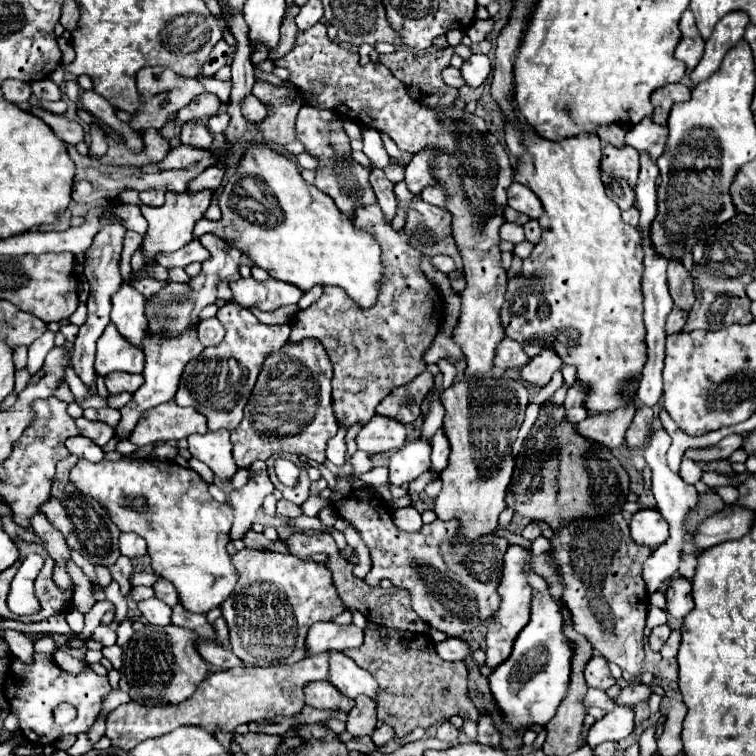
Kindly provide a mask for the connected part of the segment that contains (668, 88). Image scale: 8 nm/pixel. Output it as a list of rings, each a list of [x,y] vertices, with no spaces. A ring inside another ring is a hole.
[[[666,84],[666,86],[658,88],[652,94],[652,106],[654,106],[654,114],[652,116],[654,116],[654,122],[666,124],[672,104],[690,100],[690,92],[692,90],[688,86],[684,86],[684,84]]]

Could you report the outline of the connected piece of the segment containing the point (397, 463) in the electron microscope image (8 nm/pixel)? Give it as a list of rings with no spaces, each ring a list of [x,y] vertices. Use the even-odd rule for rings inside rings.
[[[422,438],[410,440],[404,448],[394,452],[388,470],[390,486],[404,486],[414,482],[420,474],[430,470],[430,442]]]

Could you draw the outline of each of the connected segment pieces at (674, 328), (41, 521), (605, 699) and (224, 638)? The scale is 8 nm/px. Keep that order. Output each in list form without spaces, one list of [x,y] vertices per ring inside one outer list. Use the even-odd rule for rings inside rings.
[[[676,308],[670,312],[668,320],[666,320],[666,334],[678,334],[682,330],[682,326],[686,324],[686,312],[678,312]]]
[[[38,512],[38,516],[34,516],[32,520],[32,528],[40,540],[40,544],[44,546],[46,554],[54,560],[54,584],[58,584],[60,590],[72,592],[74,590],[74,582],[70,580],[68,574],[68,562],[70,562],[70,548],[64,540],[64,536],[50,526],[50,522],[46,520],[46,516],[42,516],[42,512]]]
[[[590,688],[590,690],[588,690],[586,700],[584,700],[584,706],[586,706],[586,708],[588,708],[588,706],[598,706],[598,708],[602,708],[602,710],[612,710],[612,708],[616,708],[614,700],[612,700],[606,692],[596,690],[596,688]]]
[[[220,616],[216,618],[214,622],[214,630],[216,630],[216,638],[220,640],[222,646],[228,646],[230,644],[230,636],[228,636],[228,626],[226,626],[226,620]]]

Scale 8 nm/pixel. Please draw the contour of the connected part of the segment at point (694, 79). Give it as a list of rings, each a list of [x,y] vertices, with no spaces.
[[[734,12],[730,16],[724,16],[716,24],[714,36],[710,36],[710,40],[706,40],[706,52],[704,52],[702,60],[690,72],[690,82],[694,86],[704,82],[706,78],[710,78],[720,68],[726,52],[742,40],[748,22],[750,20],[746,20],[746,16],[742,16],[742,12]]]

